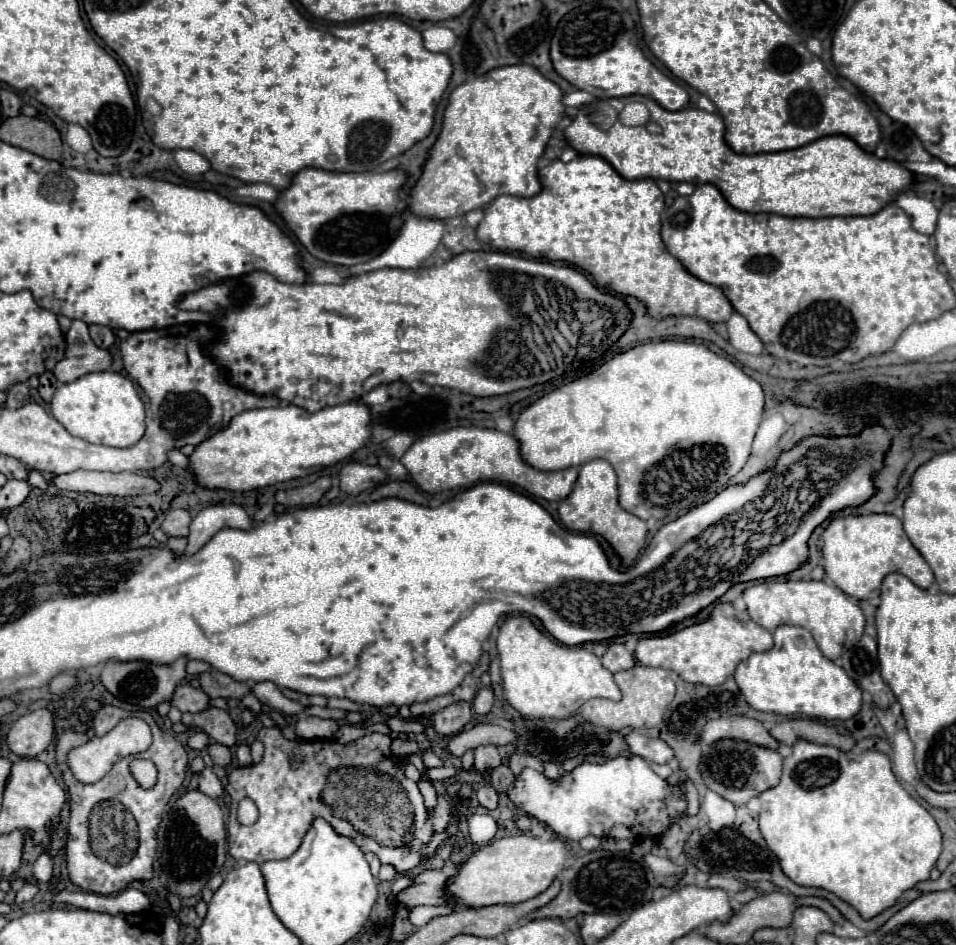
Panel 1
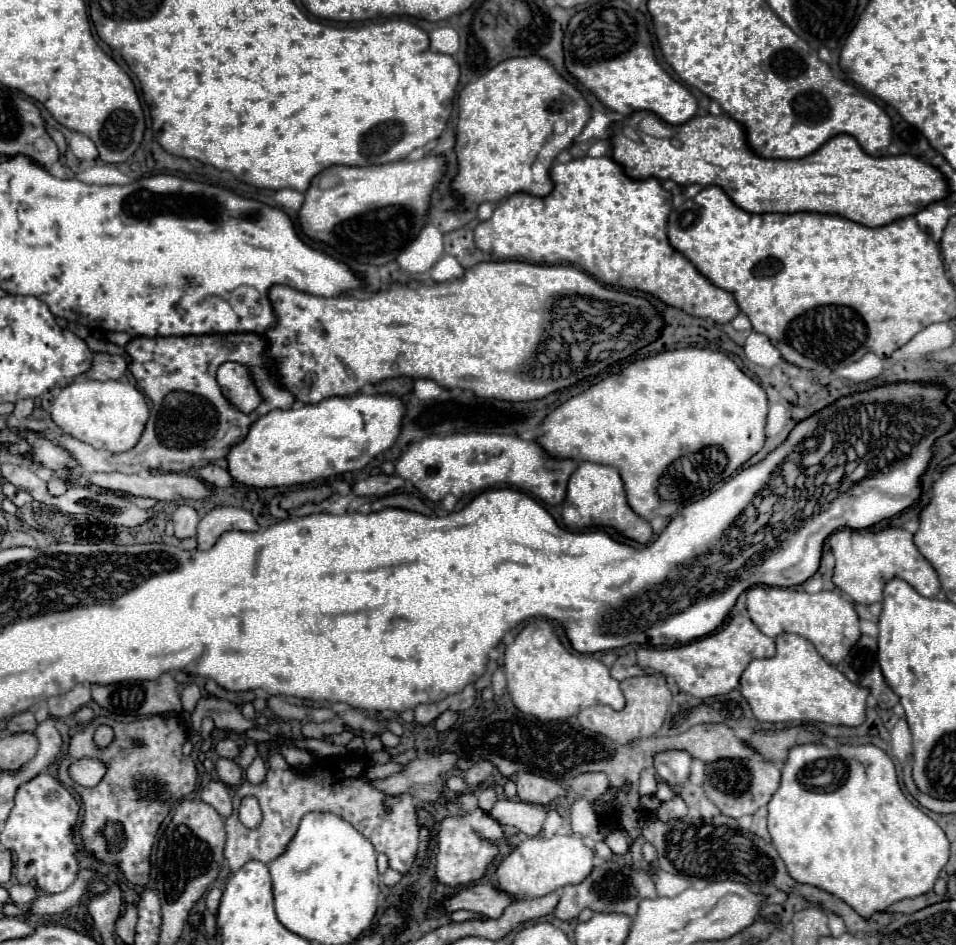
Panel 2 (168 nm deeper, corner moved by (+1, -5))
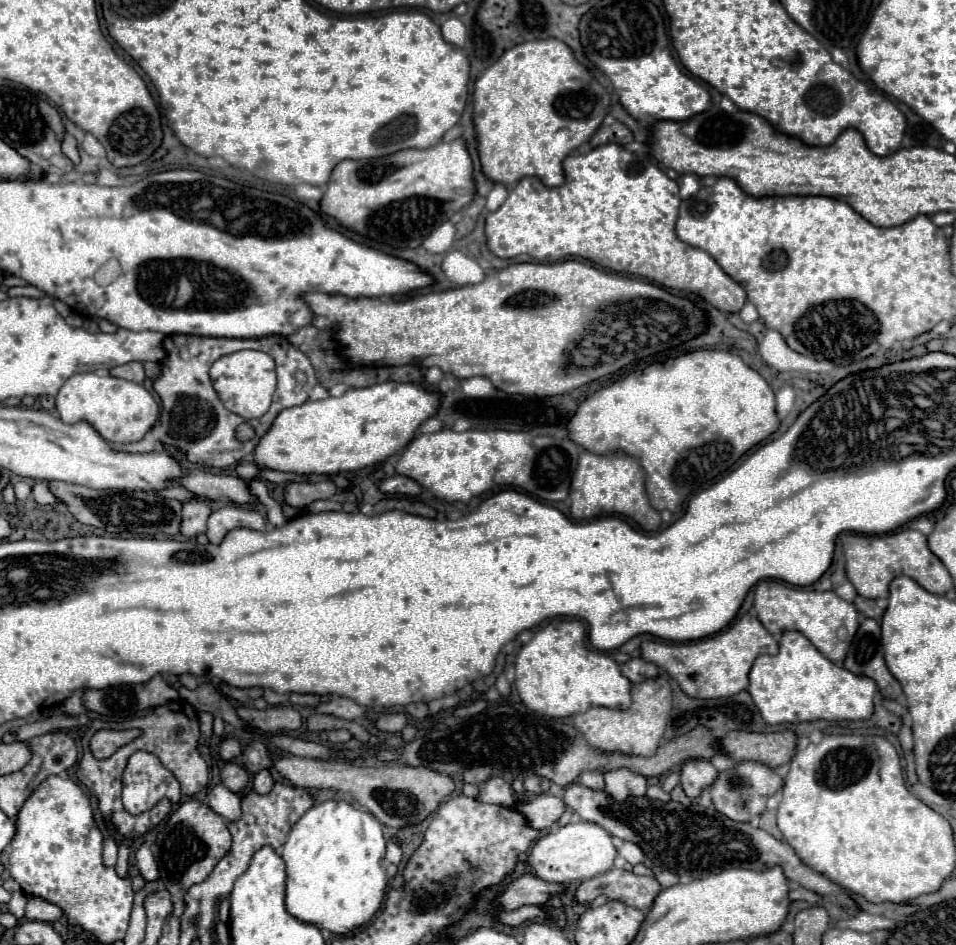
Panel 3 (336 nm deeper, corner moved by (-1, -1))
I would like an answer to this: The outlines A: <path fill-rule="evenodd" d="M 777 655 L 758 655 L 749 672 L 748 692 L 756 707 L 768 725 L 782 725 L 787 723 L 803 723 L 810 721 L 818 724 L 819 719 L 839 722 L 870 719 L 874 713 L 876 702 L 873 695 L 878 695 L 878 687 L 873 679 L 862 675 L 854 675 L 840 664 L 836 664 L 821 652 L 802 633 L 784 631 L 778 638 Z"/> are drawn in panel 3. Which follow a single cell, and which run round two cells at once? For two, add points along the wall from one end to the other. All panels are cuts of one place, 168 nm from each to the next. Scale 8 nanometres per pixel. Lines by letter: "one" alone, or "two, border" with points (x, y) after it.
A: one

